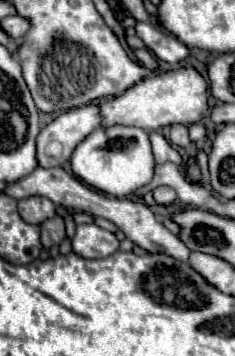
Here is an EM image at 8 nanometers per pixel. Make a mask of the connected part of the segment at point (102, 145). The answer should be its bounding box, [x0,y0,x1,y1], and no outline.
[70,125,154,197]

